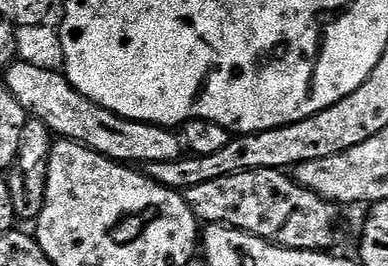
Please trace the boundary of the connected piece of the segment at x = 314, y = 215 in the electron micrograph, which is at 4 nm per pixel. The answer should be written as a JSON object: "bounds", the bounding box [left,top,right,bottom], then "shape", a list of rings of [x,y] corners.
{"bounds":[185,169,340,250],"shape":[[[258,169],[241,171],[237,175],[221,175],[221,179],[189,187],[185,196],[188,207],[200,223],[240,229],[283,249],[334,250],[340,206],[298,185],[294,176],[284,170]]]}

